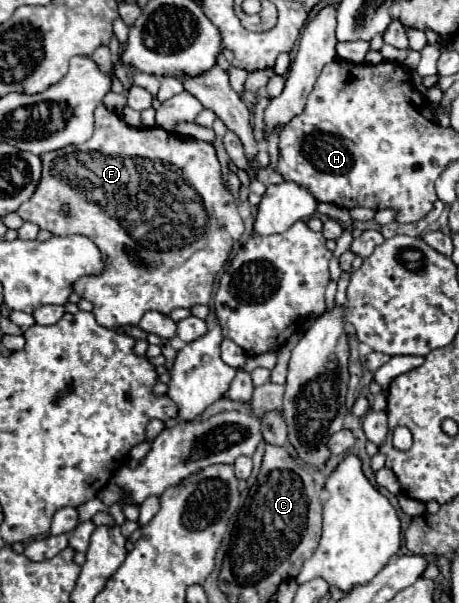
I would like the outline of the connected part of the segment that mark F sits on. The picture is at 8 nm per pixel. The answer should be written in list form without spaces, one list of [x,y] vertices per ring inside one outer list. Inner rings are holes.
[[[101,104],[95,110],[95,132],[93,132],[91,140],[87,140],[85,144],[79,144],[79,146],[67,146],[67,148],[49,152],[45,156],[41,156],[41,160],[43,160],[41,184],[35,190],[33,198],[21,204],[17,214],[25,222],[37,224],[41,230],[49,230],[53,236],[81,234],[81,236],[87,236],[95,242],[95,246],[101,250],[101,256],[105,260],[105,270],[101,274],[91,274],[91,276],[85,276],[85,278],[79,278],[77,282],[73,282],[73,292],[93,304],[93,314],[95,314],[95,318],[101,326],[105,326],[105,328],[121,328],[121,326],[131,326],[131,324],[135,326],[135,324],[139,324],[141,316],[149,310],[157,310],[161,314],[171,314],[171,310],[175,310],[175,308],[191,308],[195,304],[207,304],[209,302],[215,276],[225,268],[233,244],[243,234],[243,220],[237,212],[233,196],[227,192],[227,188],[221,180],[221,164],[219,164],[217,152],[211,144],[183,140],[181,136],[177,136],[177,134],[173,136],[171,132],[161,130],[157,126],[153,126],[153,128],[131,128],[115,112],[107,110]],[[63,204],[69,204],[69,208],[71,208],[69,216],[61,216],[59,210],[61,210]]]

